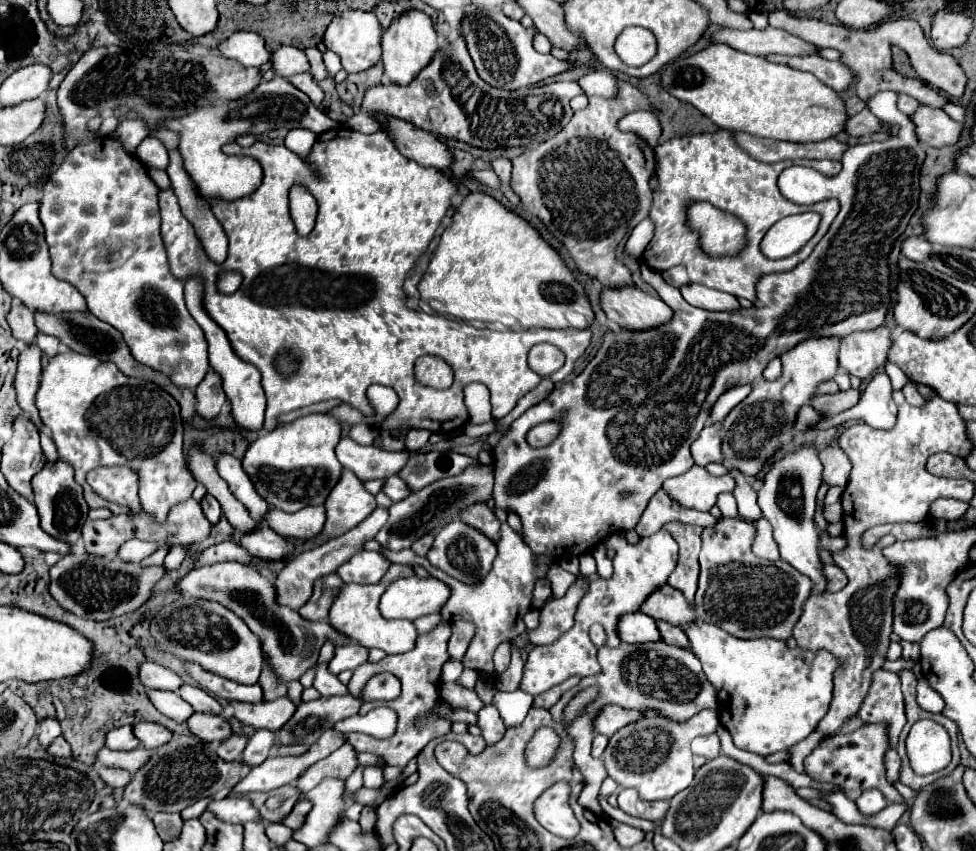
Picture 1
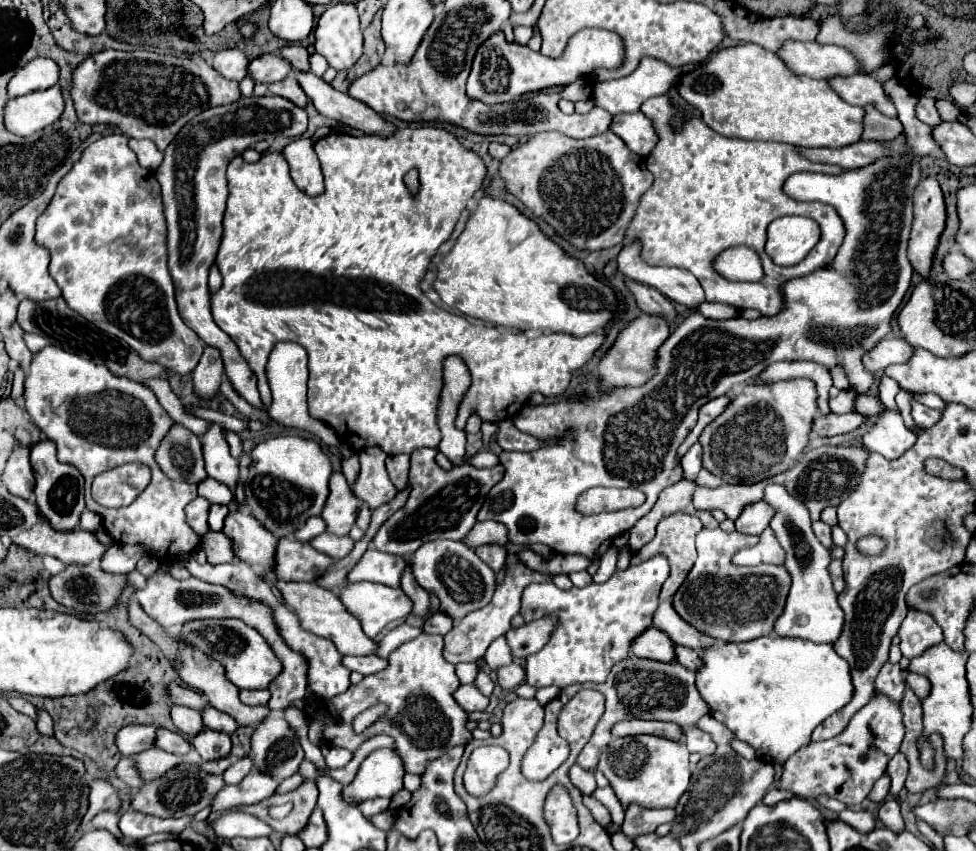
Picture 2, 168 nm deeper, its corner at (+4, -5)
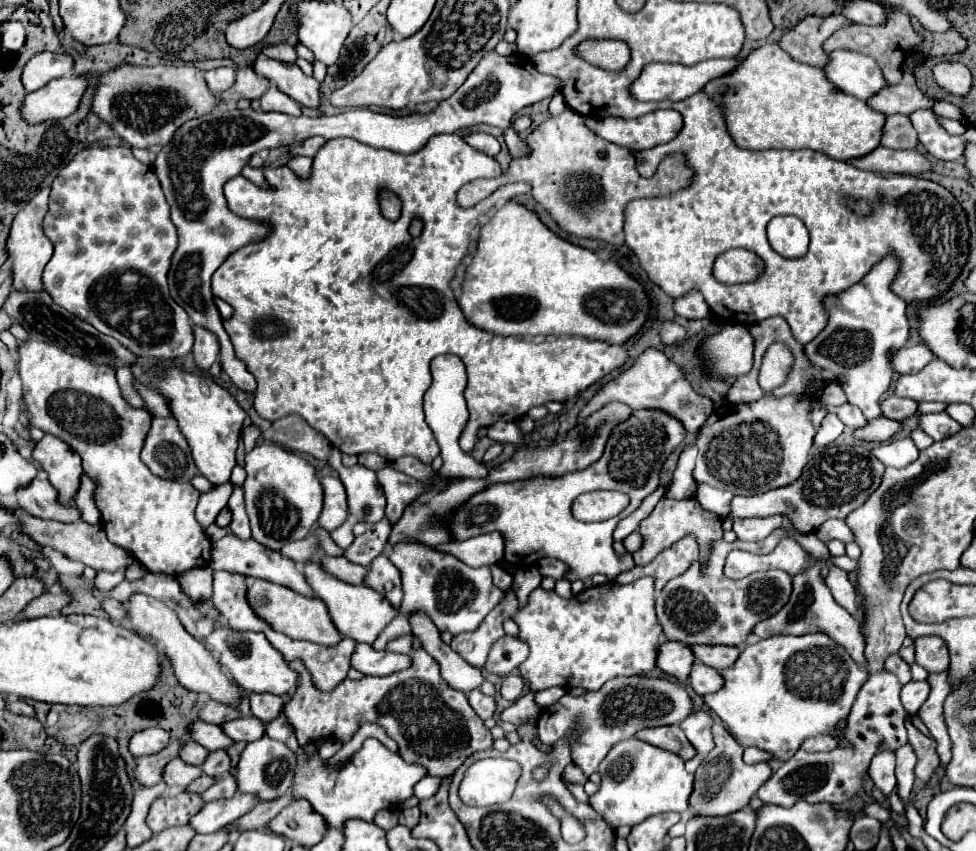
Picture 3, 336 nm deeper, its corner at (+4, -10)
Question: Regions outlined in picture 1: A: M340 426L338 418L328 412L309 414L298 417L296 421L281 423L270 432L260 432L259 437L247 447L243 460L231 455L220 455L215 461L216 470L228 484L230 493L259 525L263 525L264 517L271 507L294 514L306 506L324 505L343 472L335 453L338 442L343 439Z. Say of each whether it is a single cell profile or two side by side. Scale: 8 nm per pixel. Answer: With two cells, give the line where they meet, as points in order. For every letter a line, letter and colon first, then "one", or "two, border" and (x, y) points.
A: two, border (241, 460), (242, 468), (255, 490), (271, 506)

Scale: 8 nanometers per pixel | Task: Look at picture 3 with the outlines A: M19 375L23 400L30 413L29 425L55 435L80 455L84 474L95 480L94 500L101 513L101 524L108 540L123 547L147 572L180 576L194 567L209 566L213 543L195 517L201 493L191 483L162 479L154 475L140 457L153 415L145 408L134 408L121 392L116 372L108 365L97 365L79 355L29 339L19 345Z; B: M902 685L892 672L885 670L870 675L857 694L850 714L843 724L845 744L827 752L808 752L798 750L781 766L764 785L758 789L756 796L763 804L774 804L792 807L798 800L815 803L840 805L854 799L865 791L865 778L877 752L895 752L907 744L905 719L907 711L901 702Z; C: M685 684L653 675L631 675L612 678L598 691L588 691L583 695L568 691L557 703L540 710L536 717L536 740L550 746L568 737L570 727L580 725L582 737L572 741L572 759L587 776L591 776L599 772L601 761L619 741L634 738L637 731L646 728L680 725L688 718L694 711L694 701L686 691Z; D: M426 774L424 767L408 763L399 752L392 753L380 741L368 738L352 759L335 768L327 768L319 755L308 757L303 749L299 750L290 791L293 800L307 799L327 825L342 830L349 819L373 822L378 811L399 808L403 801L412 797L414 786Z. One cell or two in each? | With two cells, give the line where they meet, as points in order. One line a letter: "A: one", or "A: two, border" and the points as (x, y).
A: one
B: one
C: one
D: one

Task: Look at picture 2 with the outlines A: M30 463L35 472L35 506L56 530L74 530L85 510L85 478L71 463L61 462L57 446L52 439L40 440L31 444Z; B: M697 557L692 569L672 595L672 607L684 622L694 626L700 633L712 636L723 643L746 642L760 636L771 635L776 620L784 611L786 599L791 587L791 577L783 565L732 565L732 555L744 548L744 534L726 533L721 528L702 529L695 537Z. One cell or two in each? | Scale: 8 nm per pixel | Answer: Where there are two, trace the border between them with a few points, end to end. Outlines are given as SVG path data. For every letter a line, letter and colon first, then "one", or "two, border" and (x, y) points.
A: one
B: one

